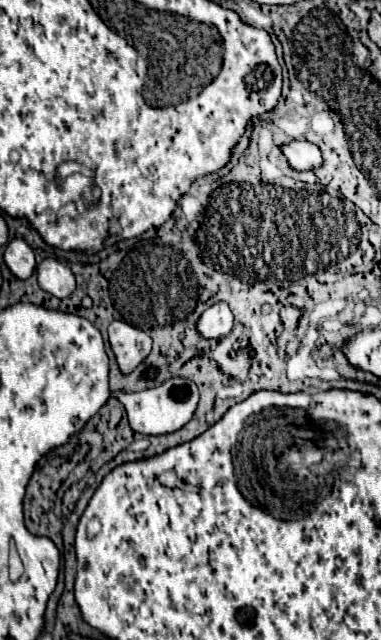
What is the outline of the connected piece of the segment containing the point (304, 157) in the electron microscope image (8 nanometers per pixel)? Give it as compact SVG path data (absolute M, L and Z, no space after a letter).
M295 140L291 144L281 146L281 150L295 170L311 170L311 168L319 168L323 164L321 150L315 144Z

